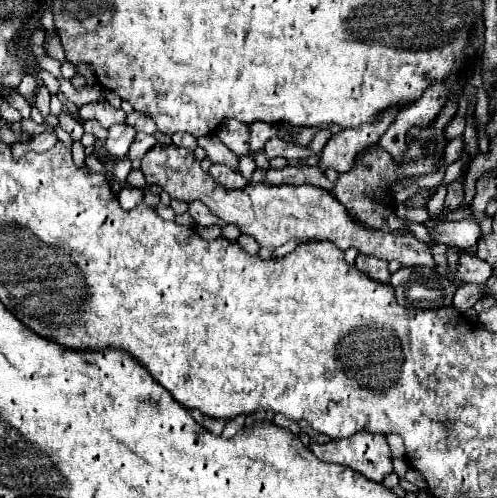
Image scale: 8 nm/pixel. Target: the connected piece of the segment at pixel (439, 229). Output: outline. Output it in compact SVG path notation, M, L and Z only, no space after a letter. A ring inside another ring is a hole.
M459 220L459 222L445 222L435 226L435 230L429 232L435 242L457 246L461 250L473 248L477 240L481 238L481 226L475 220Z

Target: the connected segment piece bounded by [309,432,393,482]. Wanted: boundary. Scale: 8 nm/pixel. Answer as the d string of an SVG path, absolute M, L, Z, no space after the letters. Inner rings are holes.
M357 432L327 444L311 442L309 450L319 460L349 466L373 482L383 482L383 478L393 472L391 450L383 434Z

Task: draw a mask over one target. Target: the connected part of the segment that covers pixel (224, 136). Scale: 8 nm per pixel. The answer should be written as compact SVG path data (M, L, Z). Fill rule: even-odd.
M227 120L217 128L217 136L233 154L237 156L249 154L249 126L237 120Z

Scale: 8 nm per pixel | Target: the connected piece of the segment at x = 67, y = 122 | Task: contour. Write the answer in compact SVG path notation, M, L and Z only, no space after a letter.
M59 112L57 114L57 120L59 120L59 126L73 138L73 140L81 140L81 136L83 136L83 126L81 126L81 122L75 118L75 116L71 116L69 112Z

